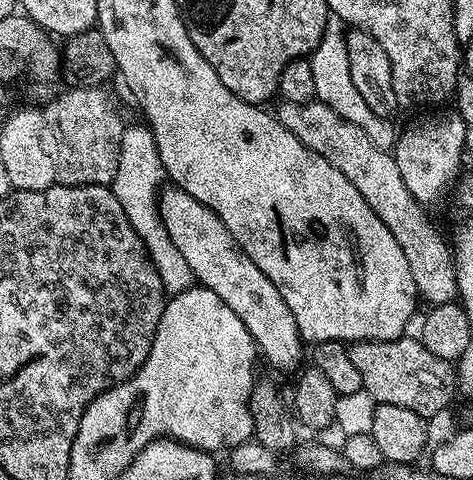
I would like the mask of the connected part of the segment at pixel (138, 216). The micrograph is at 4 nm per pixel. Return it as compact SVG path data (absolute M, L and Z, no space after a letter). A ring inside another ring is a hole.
M143 124L128 125L121 136L121 156L117 164L113 189L117 200L121 200L121 208L125 208L125 216L129 216L129 224L133 224L133 228L141 236L143 245L147 247L150 260L163 281L164 291L172 295L188 290L193 284L193 275L189 264L185 264L185 256L181 256L173 240L169 240L163 222L159 219L157 191L164 185L162 182L165 182L165 175L161 156L157 156L157 148L150 129Z

